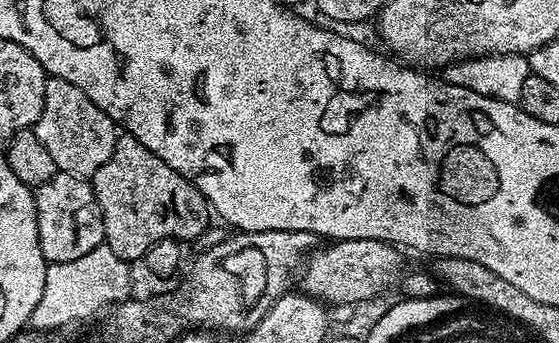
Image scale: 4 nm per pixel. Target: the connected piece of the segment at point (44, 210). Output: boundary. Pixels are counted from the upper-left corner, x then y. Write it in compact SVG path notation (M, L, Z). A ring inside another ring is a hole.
M58 172L46 180L46 184L35 187L34 193L38 240L42 244L42 256L50 264L78 260L78 256L86 256L86 252L94 252L94 248L105 245L102 212L89 179Z

